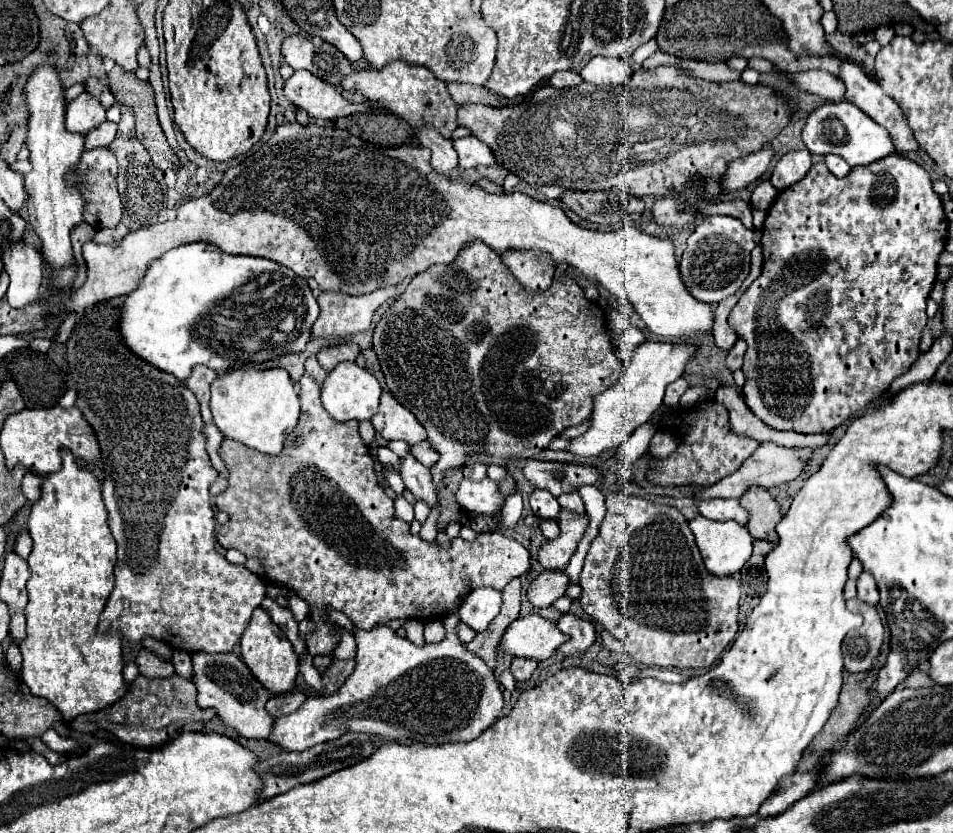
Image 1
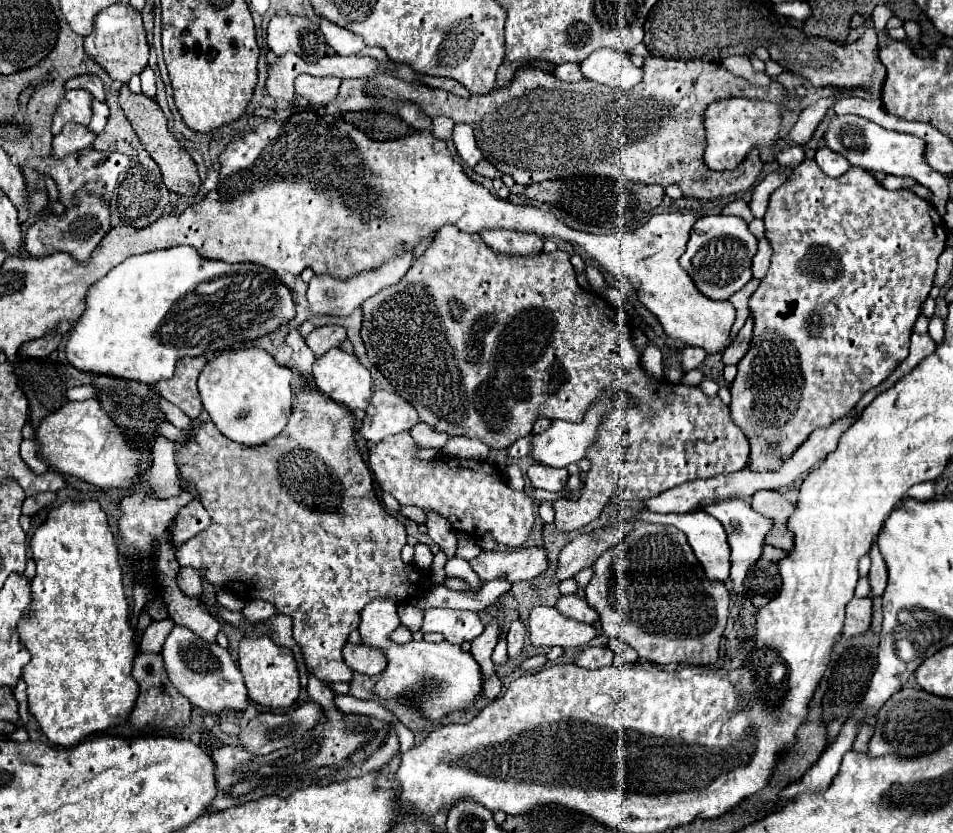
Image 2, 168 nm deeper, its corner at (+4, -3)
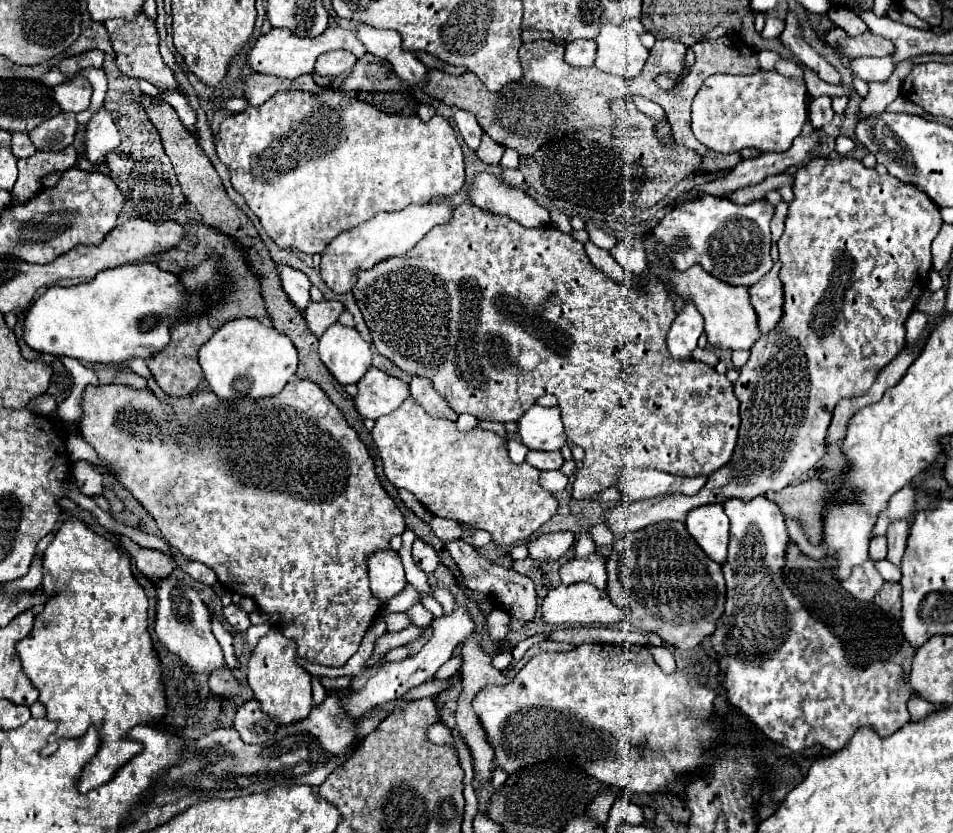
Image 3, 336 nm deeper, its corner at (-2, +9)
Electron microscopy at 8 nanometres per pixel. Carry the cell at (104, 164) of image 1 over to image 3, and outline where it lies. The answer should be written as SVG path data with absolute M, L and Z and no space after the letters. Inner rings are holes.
M20 132L12 134L10 148L12 148L12 152L14 152L16 158L30 158L30 156L36 152L36 148L32 146L28 134L20 134Z

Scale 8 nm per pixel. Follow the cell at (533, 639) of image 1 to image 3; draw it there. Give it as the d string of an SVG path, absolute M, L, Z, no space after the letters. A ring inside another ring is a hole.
M590 582L560 584L548 592L542 602L542 618L548 624L616 624L628 616L628 610L614 604L608 590L600 590Z

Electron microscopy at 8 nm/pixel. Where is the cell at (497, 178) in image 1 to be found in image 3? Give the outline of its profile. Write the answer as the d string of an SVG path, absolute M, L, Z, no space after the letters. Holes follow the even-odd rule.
M484 132L484 134L482 134L482 144L480 144L480 148L476 150L476 154L478 154L478 158L480 158L484 164L496 166L496 164L500 164L500 158L502 158L502 154L504 154L504 146L498 144L498 142L494 142L494 140Z

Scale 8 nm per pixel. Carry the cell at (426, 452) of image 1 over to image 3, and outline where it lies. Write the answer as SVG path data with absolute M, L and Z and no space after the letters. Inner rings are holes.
M412 376L410 394L420 402L420 406L424 406L424 410L428 410L428 414L436 414L436 418L448 418L448 420L458 418L458 414L450 408L450 404L434 390L430 378Z

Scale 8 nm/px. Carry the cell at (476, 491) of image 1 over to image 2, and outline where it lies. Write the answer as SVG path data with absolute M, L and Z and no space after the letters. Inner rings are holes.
M410 432L388 438L370 450L370 466L376 474L382 490L390 492L400 504L412 504L422 510L436 510L442 514L456 532L470 536L482 536L492 532L498 544L508 548L520 548L534 524L532 498L526 492L516 492L506 486L498 470L488 462L438 458L416 462L414 440Z

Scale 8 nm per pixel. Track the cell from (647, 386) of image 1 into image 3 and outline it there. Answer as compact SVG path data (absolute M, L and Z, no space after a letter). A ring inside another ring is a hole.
M532 404L516 422L522 444L530 450L560 450L566 444L566 434L558 410Z

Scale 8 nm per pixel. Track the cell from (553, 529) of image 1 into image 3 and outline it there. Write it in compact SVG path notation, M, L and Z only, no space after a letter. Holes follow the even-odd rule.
M544 470L542 478L540 478L540 484L552 494L562 492L566 488L566 482L568 482L568 478L560 470Z

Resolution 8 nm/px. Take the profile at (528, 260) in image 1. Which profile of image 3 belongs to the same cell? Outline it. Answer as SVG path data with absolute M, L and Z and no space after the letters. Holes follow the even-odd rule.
M478 172L466 188L472 204L494 214L506 214L524 228L536 228L550 222L550 214L528 192L504 184L490 172Z

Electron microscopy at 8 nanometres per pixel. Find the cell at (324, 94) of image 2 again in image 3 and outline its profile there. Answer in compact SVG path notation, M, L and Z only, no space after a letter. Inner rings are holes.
M332 50L326 54L320 54L316 60L316 72L320 76L340 76L346 70L350 70L356 64L356 56L348 50Z

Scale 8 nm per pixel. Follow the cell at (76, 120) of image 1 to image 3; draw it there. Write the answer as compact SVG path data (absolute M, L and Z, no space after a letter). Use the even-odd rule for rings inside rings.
M78 76L70 82L64 82L64 84L58 84L54 88L54 94L56 94L56 102L60 104L60 108L64 112L82 112L90 106L90 96L92 96L92 86L86 78Z

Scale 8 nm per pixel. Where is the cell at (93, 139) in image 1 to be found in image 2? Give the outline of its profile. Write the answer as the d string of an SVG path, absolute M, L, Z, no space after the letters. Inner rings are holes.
M78 124L64 126L62 134L54 136L54 142L52 142L54 158L64 158L74 152L92 148L94 140L96 140L96 134L88 130L88 126L78 126Z

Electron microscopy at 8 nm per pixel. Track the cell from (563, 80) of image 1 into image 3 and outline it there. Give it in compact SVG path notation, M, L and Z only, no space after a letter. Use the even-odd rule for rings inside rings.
M594 40L568 42L564 58L572 66L592 66L596 58L596 42Z

